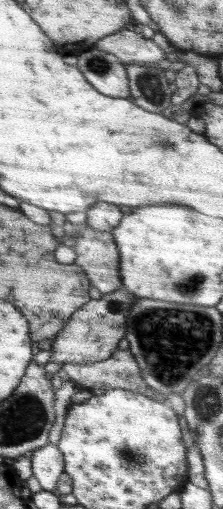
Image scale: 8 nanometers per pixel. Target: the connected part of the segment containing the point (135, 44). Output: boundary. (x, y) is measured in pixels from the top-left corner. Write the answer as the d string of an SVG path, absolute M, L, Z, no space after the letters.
M127 28L101 38L95 47L113 54L125 65L133 62L160 62L164 58L171 57L152 39L144 38L140 33Z

